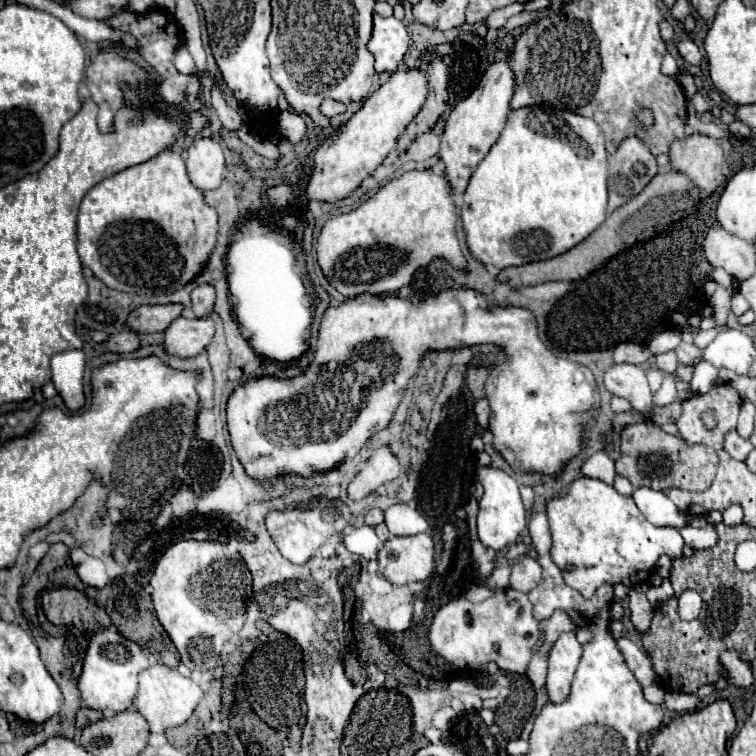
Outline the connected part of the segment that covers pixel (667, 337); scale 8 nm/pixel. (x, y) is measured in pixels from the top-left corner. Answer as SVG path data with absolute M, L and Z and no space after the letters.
M664 330L660 334L656 334L650 344L648 344L648 350L652 354L660 354L660 352L668 352L668 350L674 350L678 344L680 344L680 330Z

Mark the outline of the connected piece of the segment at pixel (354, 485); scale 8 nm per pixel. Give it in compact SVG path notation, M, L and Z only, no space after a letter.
M388 446L378 448L366 462L366 466L356 474L348 486L348 496L352 500L362 500L368 494L376 492L378 486L394 480L400 474L400 462L390 452Z

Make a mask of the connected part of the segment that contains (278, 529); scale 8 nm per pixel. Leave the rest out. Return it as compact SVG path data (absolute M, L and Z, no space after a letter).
M320 498L320 504L312 510L298 510L292 506L282 512L274 510L266 516L266 526L270 536L274 538L282 556L294 564L308 562L322 544L326 544L334 534L342 534L348 524L350 524L348 506L340 500L326 500L326 498Z

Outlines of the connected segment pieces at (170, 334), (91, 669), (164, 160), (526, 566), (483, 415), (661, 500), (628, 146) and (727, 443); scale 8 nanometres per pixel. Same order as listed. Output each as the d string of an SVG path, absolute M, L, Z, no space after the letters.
M178 316L166 330L166 350L176 356L200 354L214 336L214 320L206 318L184 318Z
M106 628L94 634L90 640L90 646L84 658L84 668L78 682L84 704L88 708L110 712L110 714L128 710L138 690L138 674L144 668L148 668L146 652L136 642L130 642L124 636L120 636L116 628Z
M164 150L148 162L130 166L98 182L82 200L78 212L78 254L96 278L108 288L132 294L154 294L156 290L174 292L194 280L196 272L208 262L216 244L218 216L204 202L188 174L180 154Z
M524 556L522 560L514 562L511 566L509 587L520 592L530 592L540 582L542 568L534 558Z
M484 398L484 400L478 400L476 406L474 406L474 410L476 410L476 416L478 416L478 424L486 430L486 428L488 428L488 416L490 416L488 400L486 400L486 398Z
M646 486L638 488L632 498L634 498L636 506L640 508L640 512L642 512L642 514L648 518L648 522L654 524L654 526L682 528L682 526L688 524L686 514L680 512L680 510L676 508L676 504L674 504L668 496L656 492L656 490L652 490L652 488L646 488Z
M628 136L608 168L608 214L632 200L656 176L656 158L638 136Z
M730 430L730 432L724 434L724 450L726 450L732 458L744 460L744 458L752 452L752 448L754 448L754 446L750 444L750 440L740 438L740 434L738 434L736 430Z

